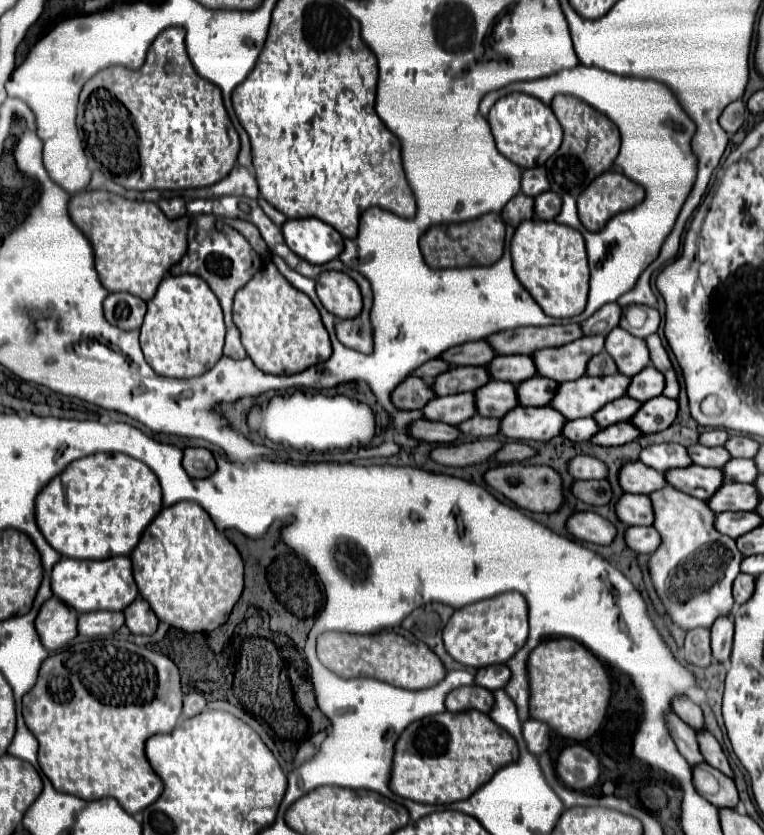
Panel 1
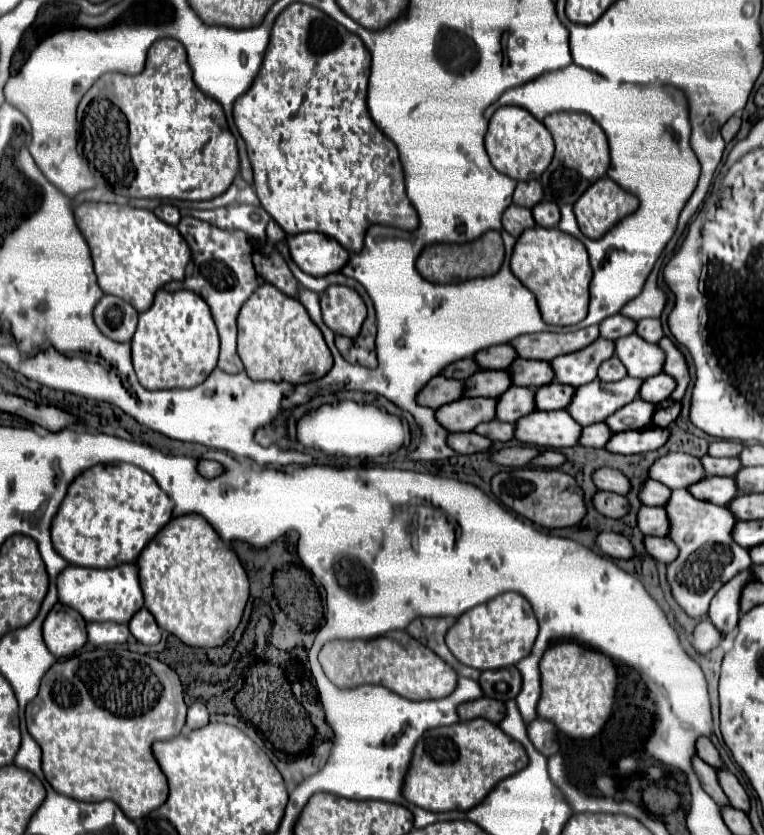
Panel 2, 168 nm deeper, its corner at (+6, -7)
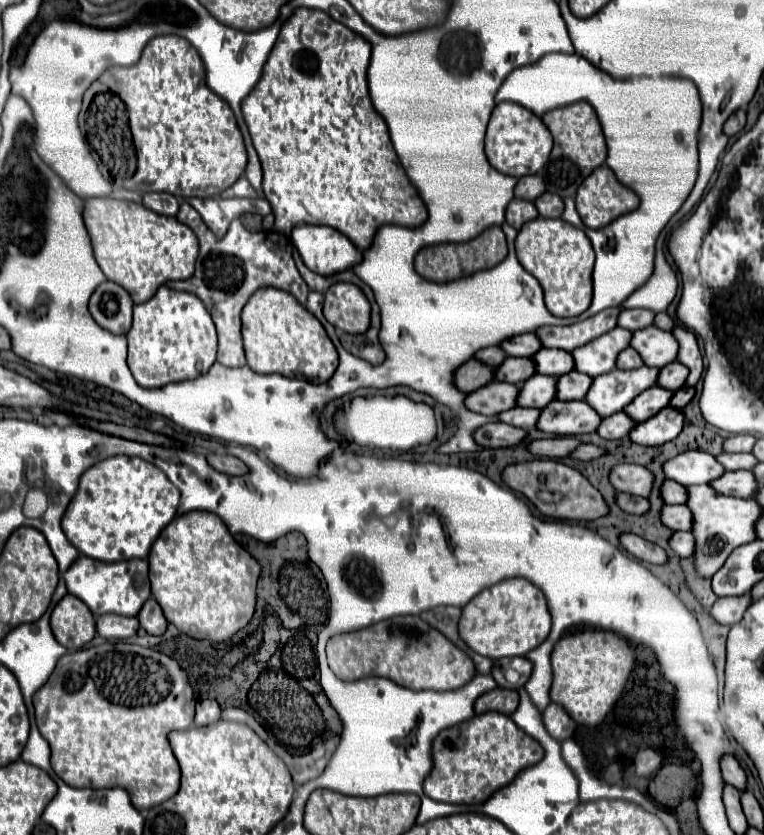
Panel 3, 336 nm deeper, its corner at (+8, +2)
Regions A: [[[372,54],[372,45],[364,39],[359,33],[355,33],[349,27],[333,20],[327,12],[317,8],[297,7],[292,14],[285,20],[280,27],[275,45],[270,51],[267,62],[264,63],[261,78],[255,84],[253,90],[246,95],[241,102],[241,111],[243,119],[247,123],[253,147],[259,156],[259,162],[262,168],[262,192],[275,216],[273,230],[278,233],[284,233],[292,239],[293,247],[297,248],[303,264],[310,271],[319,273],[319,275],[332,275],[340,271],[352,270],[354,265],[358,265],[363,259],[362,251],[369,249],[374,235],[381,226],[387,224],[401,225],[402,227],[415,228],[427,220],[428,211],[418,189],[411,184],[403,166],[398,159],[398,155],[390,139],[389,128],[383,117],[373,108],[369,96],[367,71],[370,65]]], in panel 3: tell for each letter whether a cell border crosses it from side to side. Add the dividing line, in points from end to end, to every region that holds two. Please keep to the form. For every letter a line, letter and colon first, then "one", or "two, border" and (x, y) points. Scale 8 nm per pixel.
A: two, border (290, 235), (290, 232), (299, 224), (328, 225), (342, 232), (361, 251)

